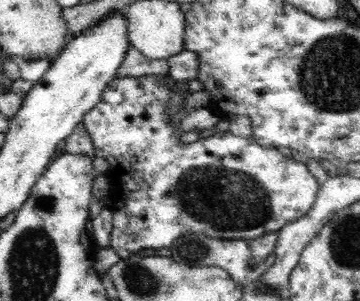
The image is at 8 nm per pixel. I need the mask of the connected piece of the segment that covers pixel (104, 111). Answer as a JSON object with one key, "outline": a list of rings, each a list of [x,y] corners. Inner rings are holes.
{"outline":[[[170,74],[163,75],[162,77],[147,75],[142,77],[114,78],[110,81],[108,87],[102,91],[100,101],[83,117],[82,123],[91,135],[91,140],[96,150],[95,154],[106,159],[106,163],[108,163],[108,170],[105,172],[105,177],[108,178],[108,183],[110,184],[108,209],[113,214],[113,229],[110,243],[116,254],[121,259],[127,259],[141,250],[158,250],[164,247],[171,247],[175,245],[179,237],[183,237],[185,234],[201,234],[208,237],[216,237],[216,239],[252,240],[257,237],[263,237],[266,234],[279,232],[288,223],[298,221],[300,217],[304,217],[313,206],[321,186],[313,176],[313,173],[310,173],[308,166],[294,160],[294,158],[282,156],[278,148],[267,148],[258,144],[254,138],[238,137],[232,132],[215,133],[209,138],[198,138],[197,141],[192,143],[183,143],[180,140],[181,135],[176,132],[176,123],[172,123],[168,118],[172,91],[178,90],[175,83],[174,79],[170,78]]]}

